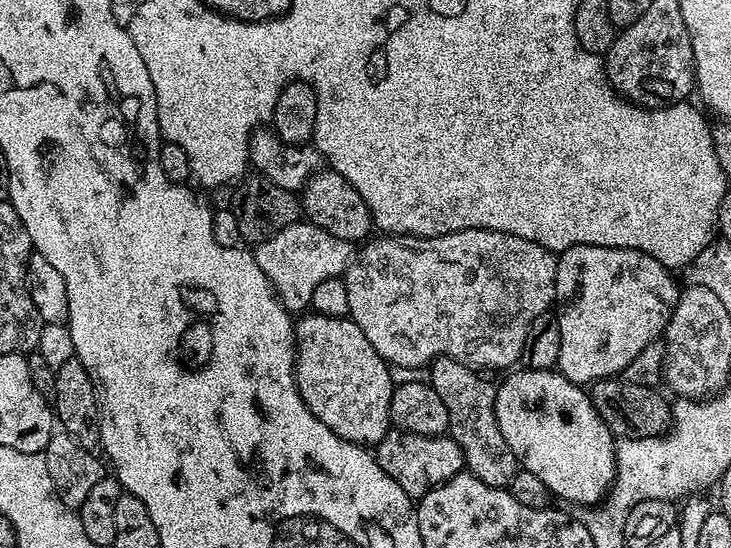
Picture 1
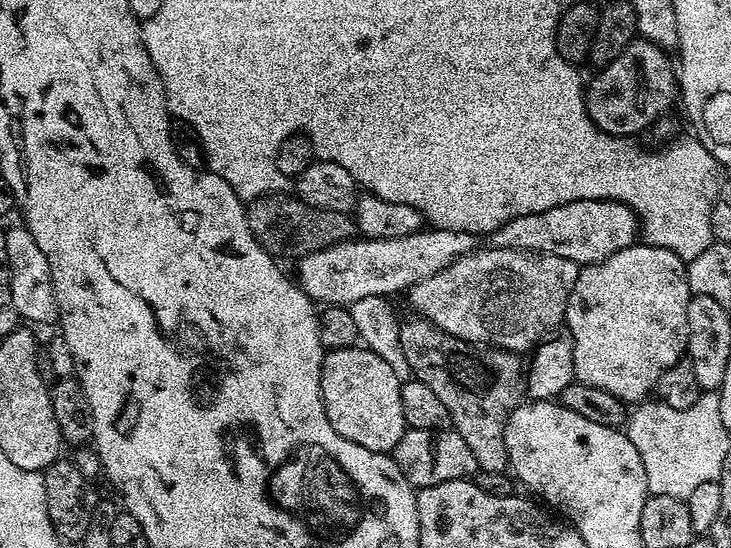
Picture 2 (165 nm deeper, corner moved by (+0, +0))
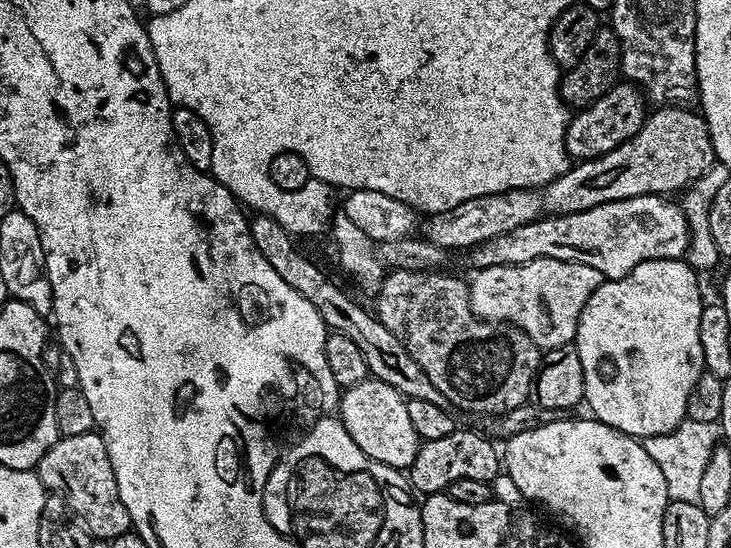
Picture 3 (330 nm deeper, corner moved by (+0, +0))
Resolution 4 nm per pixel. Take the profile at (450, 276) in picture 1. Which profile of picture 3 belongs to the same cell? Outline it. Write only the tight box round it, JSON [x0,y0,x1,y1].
[467,258,604,350]

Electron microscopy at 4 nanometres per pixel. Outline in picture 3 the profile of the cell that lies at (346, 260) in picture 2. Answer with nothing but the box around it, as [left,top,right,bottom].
[467,195,688,280]

